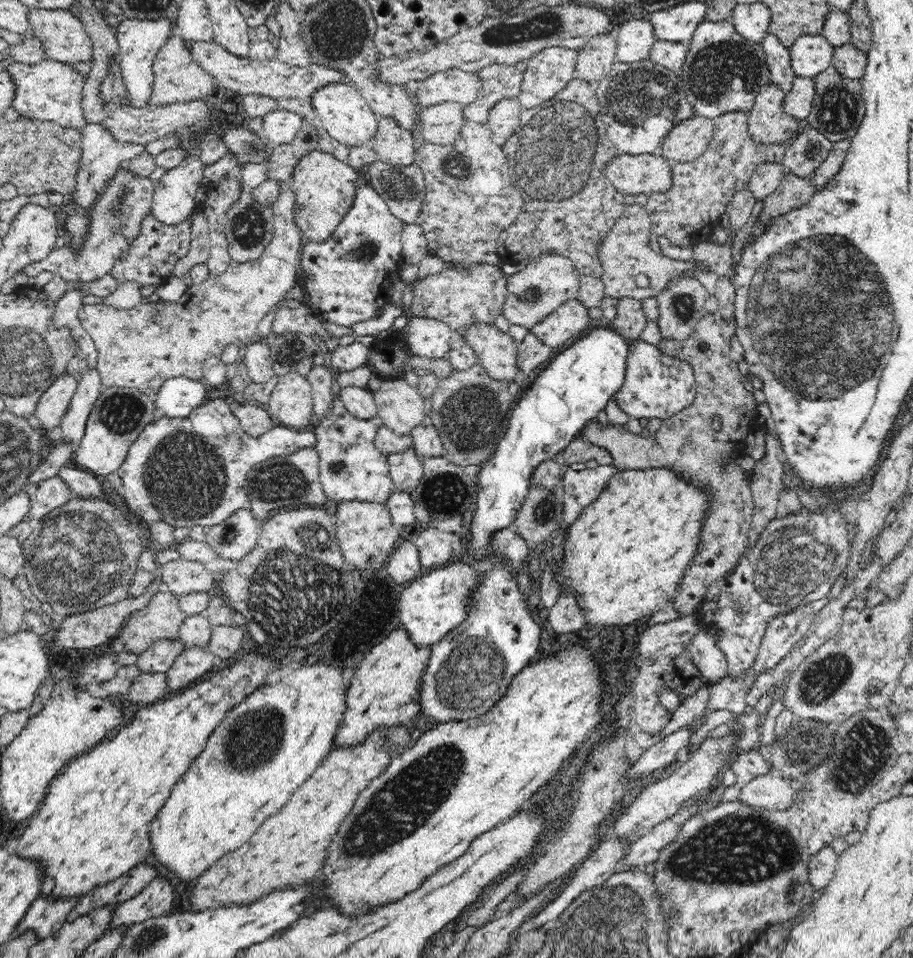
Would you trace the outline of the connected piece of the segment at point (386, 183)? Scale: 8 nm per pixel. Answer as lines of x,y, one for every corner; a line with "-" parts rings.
377,160
370,164
365,177
368,184
372,185
384,199
395,218
398,218
404,224
417,223
417,217
420,215
425,196
425,180
418,165
412,163
405,167

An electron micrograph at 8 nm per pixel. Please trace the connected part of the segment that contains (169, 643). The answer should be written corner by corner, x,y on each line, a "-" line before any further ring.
179,638
160,639
138,657
136,664
143,672
167,673
184,649
186,646

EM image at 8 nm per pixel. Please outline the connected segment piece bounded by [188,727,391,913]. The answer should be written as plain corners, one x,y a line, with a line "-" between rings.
378,727
362,744
332,752
322,760
318,770
290,796
288,804
270,816
248,844
220,858
208,868
192,888
188,900
190,912
220,906
254,904
278,888
300,886
314,880
314,874
326,860
326,848
350,814
358,794
386,770
390,760
388,749
382,747
384,730

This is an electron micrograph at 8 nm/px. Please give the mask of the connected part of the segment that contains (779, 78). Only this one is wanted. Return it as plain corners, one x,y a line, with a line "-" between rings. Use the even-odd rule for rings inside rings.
769,34
761,42
766,53
766,62
772,78
772,84
788,93
793,88
797,74
793,71
789,48
786,48
780,39

